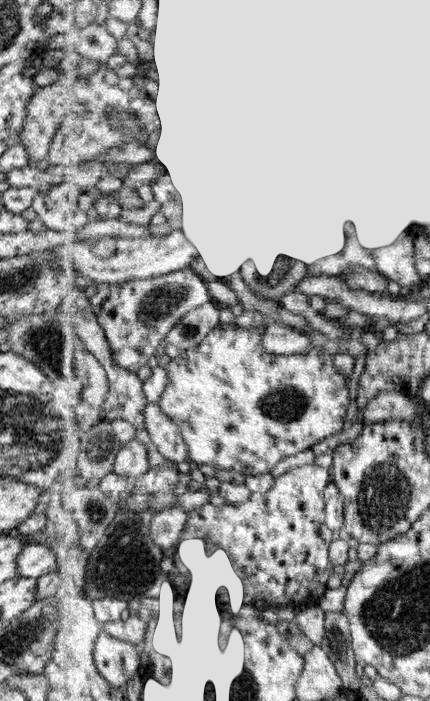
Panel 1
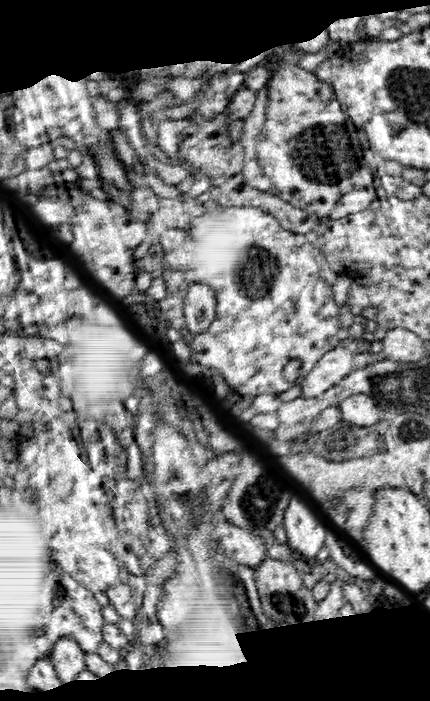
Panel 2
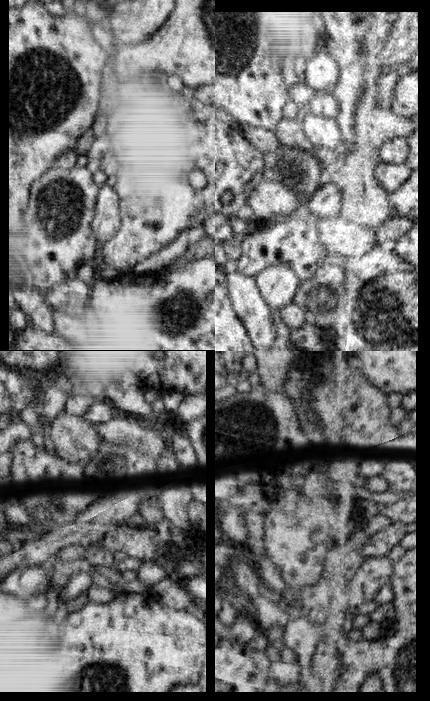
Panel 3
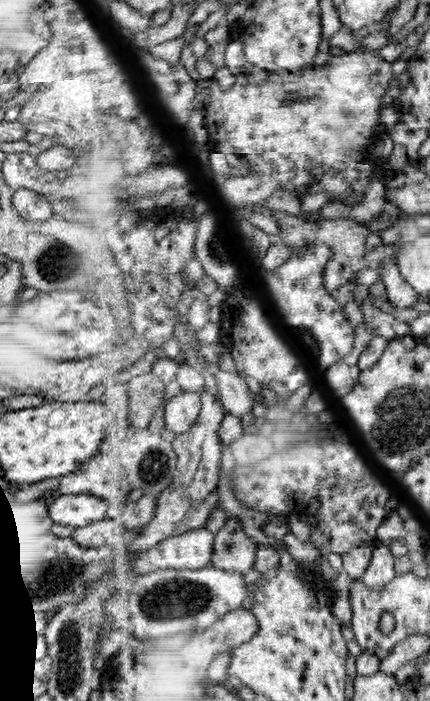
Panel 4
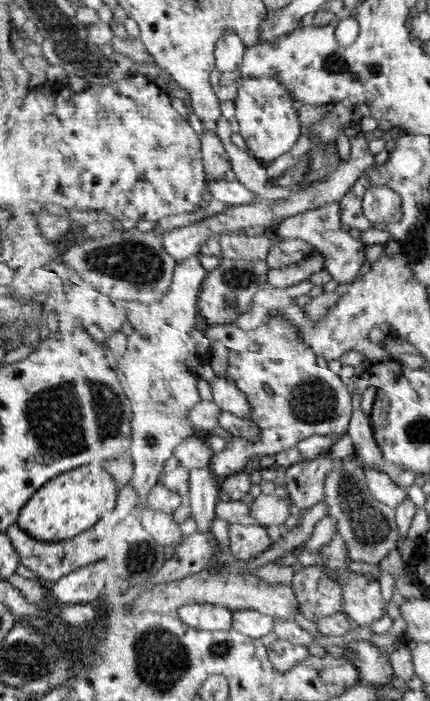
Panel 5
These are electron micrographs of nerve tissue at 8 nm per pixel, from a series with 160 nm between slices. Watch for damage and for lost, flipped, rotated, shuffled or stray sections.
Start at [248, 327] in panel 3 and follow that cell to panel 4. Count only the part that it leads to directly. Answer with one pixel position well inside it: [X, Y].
[236, 398]

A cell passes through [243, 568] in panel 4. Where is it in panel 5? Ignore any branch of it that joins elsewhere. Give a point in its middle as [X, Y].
[253, 624]

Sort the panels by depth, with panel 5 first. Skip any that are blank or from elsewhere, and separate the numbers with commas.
5, 4, 2, 1, 3

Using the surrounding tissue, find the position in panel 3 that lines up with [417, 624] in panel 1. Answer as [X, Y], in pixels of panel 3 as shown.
[27, 79]

